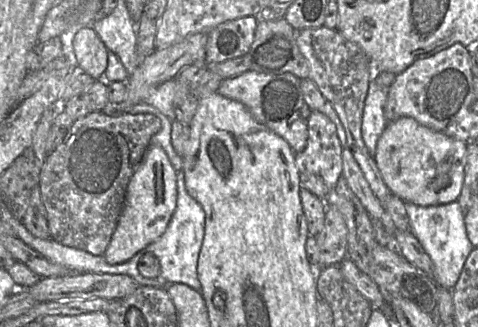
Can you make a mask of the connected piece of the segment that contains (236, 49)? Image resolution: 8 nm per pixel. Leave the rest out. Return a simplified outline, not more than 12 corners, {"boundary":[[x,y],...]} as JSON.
{"boundary":[[259,20],[224,22],[208,32],[206,63],[244,56]]}

